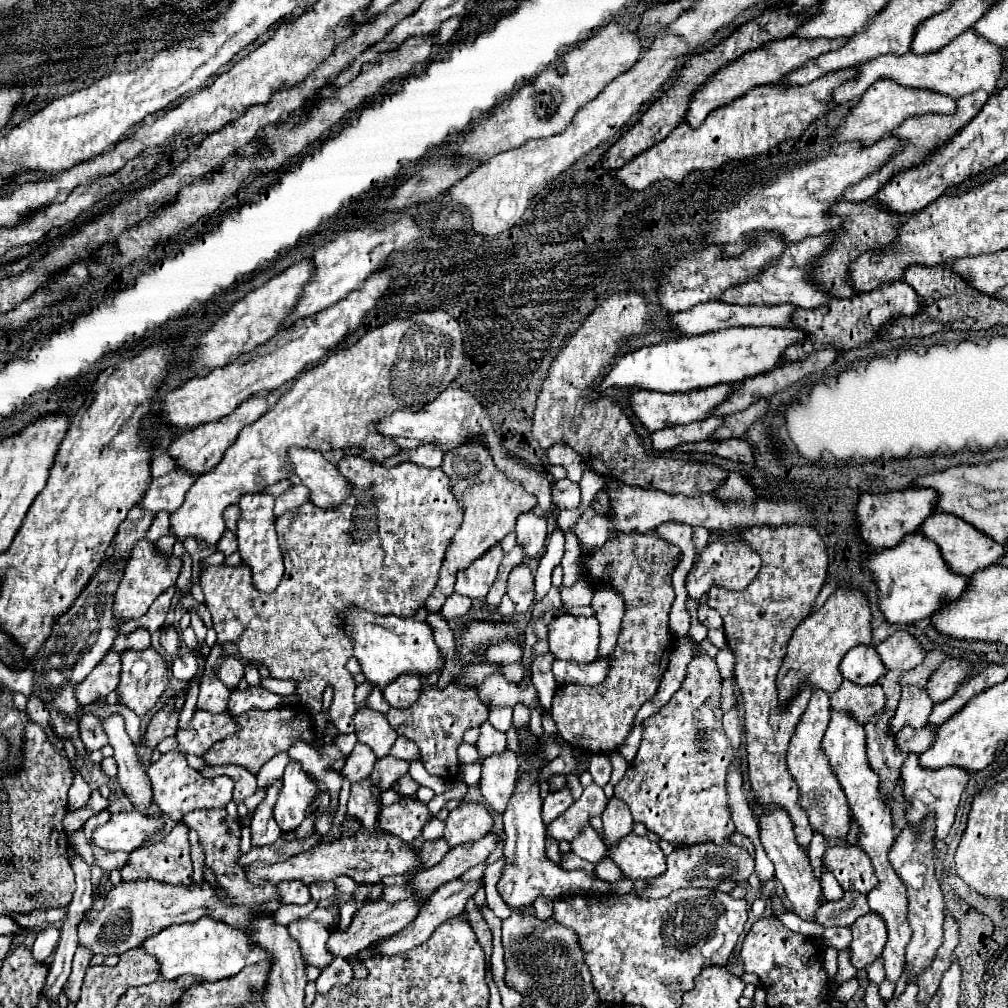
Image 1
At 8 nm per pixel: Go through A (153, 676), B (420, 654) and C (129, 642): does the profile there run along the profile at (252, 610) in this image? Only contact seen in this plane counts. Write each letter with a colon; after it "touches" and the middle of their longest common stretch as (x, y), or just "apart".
A: apart
B: touches (372, 614)
C: apart

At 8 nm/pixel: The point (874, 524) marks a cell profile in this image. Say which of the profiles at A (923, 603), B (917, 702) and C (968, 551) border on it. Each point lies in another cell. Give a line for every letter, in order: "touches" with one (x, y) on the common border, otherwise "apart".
A: touches (897, 542)
B: apart
C: touches (924, 520)

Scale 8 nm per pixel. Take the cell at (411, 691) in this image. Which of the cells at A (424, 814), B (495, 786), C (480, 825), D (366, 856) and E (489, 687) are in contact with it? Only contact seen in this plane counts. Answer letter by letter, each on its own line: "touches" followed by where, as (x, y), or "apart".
A: apart
B: apart
C: apart
D: apart
E: apart

